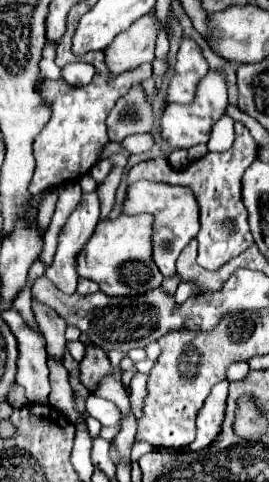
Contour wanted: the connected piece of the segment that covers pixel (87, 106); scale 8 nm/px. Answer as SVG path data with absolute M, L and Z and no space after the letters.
M94 51L86 57L88 63L94 65L96 75L90 85L86 87L72 87L68 83L56 83L50 79L44 79L40 85L40 93L46 105L50 105L52 117L44 125L44 129L34 139L34 157L36 157L36 171L28 185L28 191L32 195L40 195L52 187L58 187L62 183L74 181L90 171L90 167L98 161L98 155L102 147L110 141L106 135L106 117L112 111L112 105L118 97L128 93L128 89L136 81L144 81L152 75L152 65L144 63L138 69L130 73L122 73L114 79L108 77L108 69L104 65L104 53Z

